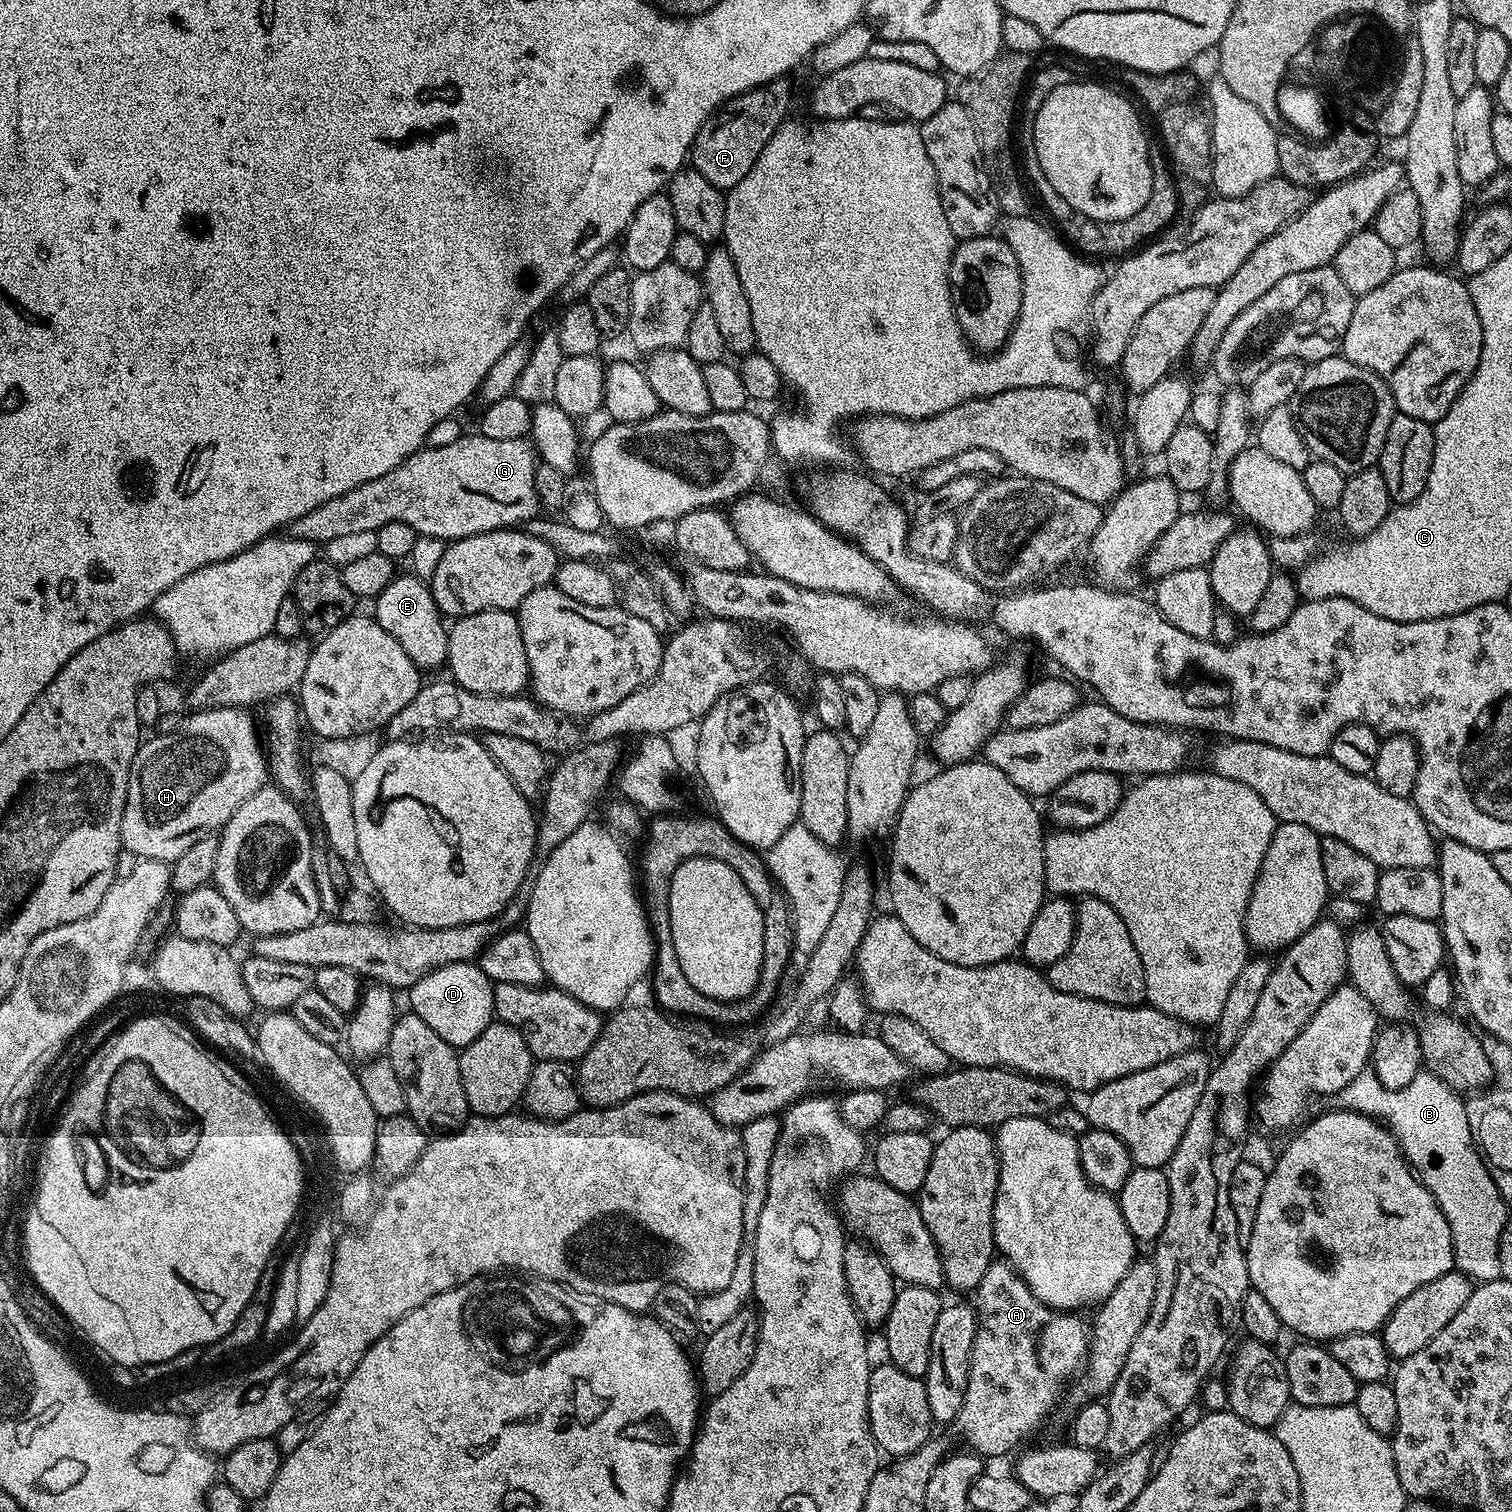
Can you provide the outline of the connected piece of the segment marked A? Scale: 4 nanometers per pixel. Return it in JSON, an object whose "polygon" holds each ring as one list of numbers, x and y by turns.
{"polygon":[[1004,1258,993,1259,986,1274,982,1274,982,1282,974,1293,974,1307,976,1333,966,1382,966,1398,950,1428,968,1443,965,1445,977,1456,991,1458,996,1448,1012,1448,1022,1443,1031,1432,1039,1430,1040,1423,1059,1402,1068,1379,1085,1367,1089,1357,1090,1328,1086,1320,1084,1322,1080,1317,1083,1315,1061,1312,1059,1308,1042,1303]]}

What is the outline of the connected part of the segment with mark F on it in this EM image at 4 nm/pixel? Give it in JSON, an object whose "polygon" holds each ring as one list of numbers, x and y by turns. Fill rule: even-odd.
{"polygon":[[784,78,774,80,762,88,751,88,749,92,743,92,733,100,727,100,724,107,716,109,712,117,700,127,690,149,690,164,698,170,698,174,702,174,702,178,706,178,706,182,721,190,727,190,738,186,738,182,742,182,742,178,750,174,750,166,758,162,758,154,762,154,766,142,770,142,772,135,789,115,788,107,792,104,792,92,788,89,788,82]]}

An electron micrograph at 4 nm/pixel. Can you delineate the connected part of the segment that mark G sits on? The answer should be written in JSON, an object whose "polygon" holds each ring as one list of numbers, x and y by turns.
{"polygon":[[463,434,456,442,451,442,448,446,440,446,437,449,423,447,410,458,406,458,406,462,394,466,394,470,390,470,390,474,382,474,382,478,374,478,374,482,366,482,354,490,346,490,346,494,338,494,338,498,330,498,330,502,322,502,322,506,310,510,310,514,295,520,290,525,290,533,292,532,292,536,296,540,309,540,312,544,328,544,331,540,344,540,347,536,364,536,367,532,368,535,374,534,379,528,386,526,386,522,406,522,406,526,410,526,421,536,433,536,439,540,451,542,462,538,470,538,474,534,493,532,499,528,524,526,529,519,537,515,540,508,540,499,536,497,536,491,534,490,534,474,536,473,537,463,538,453,531,439,515,440,509,438,498,442,494,438,486,438,479,434,473,434,473,436]]}

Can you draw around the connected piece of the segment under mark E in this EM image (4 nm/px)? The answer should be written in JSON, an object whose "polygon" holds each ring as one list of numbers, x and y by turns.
{"polygon":[[397,574,392,581,374,598,374,618,410,654,410,658,421,670,443,669,448,663,448,628,440,607,434,602,431,587,415,574]]}

